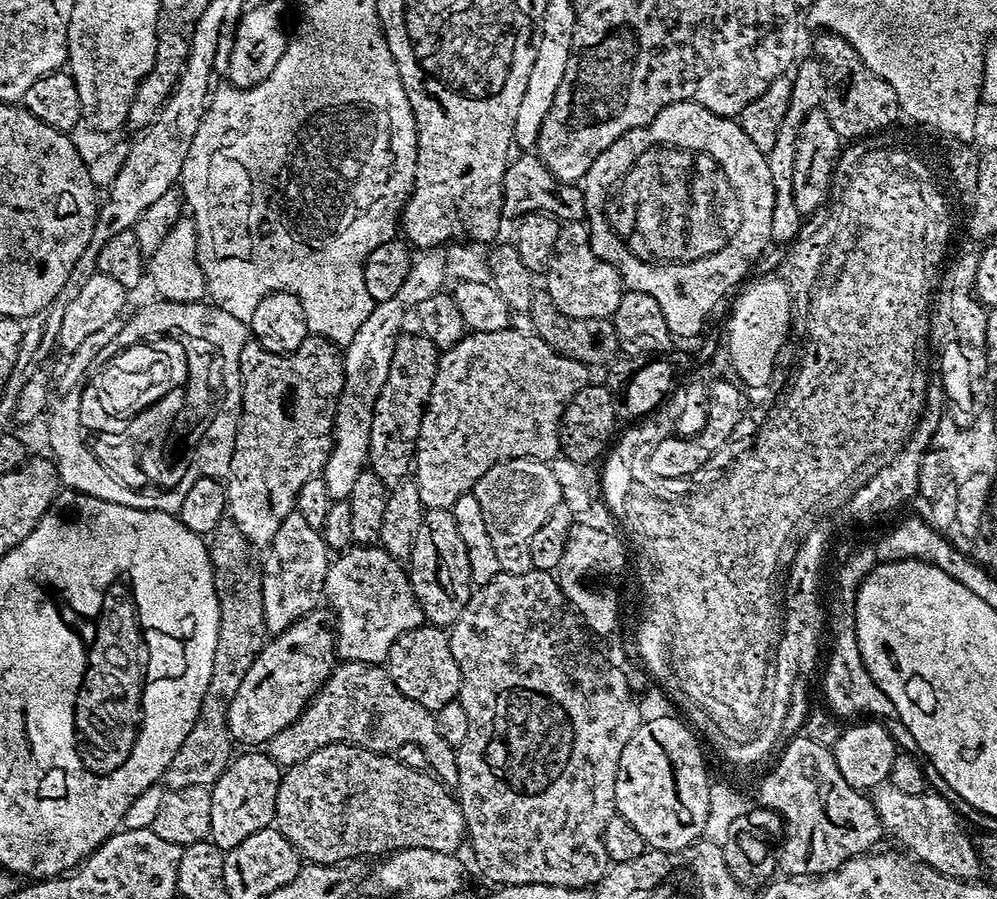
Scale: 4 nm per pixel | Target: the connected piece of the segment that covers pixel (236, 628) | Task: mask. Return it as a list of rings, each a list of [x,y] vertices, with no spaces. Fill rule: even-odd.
[[[231,518],[221,520],[218,527],[210,533],[210,547],[208,550],[212,559],[214,570],[214,586],[218,594],[218,610],[220,611],[220,629],[218,630],[218,650],[214,650],[214,670],[210,674],[210,686],[206,686],[204,701],[200,704],[198,718],[194,726],[190,726],[190,734],[182,738],[182,746],[170,758],[170,766],[166,766],[162,777],[163,787],[168,790],[186,790],[186,786],[202,786],[208,788],[215,784],[217,778],[225,772],[233,759],[234,741],[228,732],[228,704],[234,702],[234,694],[238,694],[238,686],[242,686],[242,678],[246,678],[246,670],[254,662],[260,649],[266,643],[264,631],[264,615],[262,614],[262,571],[258,560],[255,560],[254,549],[244,539],[242,530],[238,530],[236,523]]]

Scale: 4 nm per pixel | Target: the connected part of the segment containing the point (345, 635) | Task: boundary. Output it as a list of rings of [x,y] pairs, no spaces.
[[[352,546],[347,550],[341,551],[340,556],[331,561],[328,565],[328,573],[326,574],[326,582],[324,583],[324,596],[326,600],[332,603],[331,611],[334,613],[334,631],[336,633],[336,654],[341,661],[357,660],[363,664],[383,665],[388,658],[390,646],[394,646],[394,642],[403,632],[409,632],[415,628],[421,627],[425,623],[424,611],[420,608],[420,603],[416,600],[416,595],[412,589],[412,581],[409,573],[406,571],[405,565],[401,561],[396,560],[390,554],[386,554],[383,548],[379,546]]]

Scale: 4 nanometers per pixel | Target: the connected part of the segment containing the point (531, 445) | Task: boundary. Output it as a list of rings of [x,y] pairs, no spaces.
[[[506,327],[500,332],[472,332],[465,335],[464,339],[441,355],[438,370],[434,374],[434,386],[430,390],[430,398],[426,410],[422,414],[422,426],[416,439],[416,454],[414,457],[414,479],[418,486],[418,494],[422,494],[425,509],[452,508],[458,498],[469,495],[472,487],[490,470],[490,466],[501,464],[504,460],[543,460],[550,462],[560,452],[560,420],[564,416],[564,408],[578,394],[578,390],[589,383],[589,369],[576,360],[558,354],[546,342],[542,342],[535,334],[512,332],[511,327]]]

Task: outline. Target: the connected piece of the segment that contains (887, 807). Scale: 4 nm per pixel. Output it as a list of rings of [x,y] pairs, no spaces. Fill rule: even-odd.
[[[884,781],[871,791],[870,799],[885,831],[898,843],[905,844],[909,848],[905,849],[921,864],[928,864],[942,874],[953,876],[955,880],[972,880],[981,875],[980,855],[976,853],[973,837],[968,837],[969,829],[963,826],[956,811],[940,795],[933,792],[925,792],[922,795],[904,794],[902,790],[895,789],[892,783]]]

